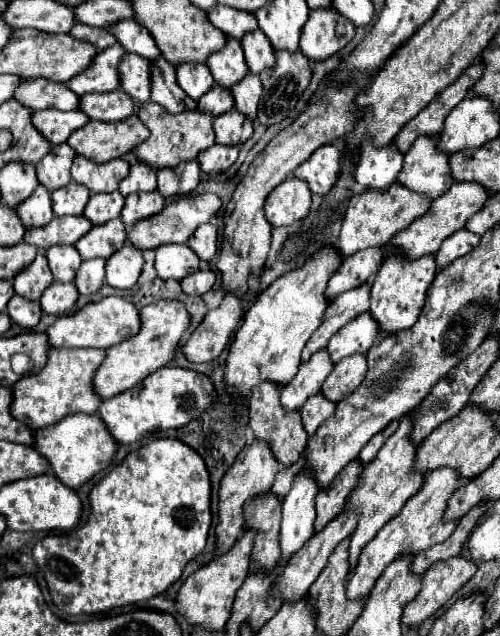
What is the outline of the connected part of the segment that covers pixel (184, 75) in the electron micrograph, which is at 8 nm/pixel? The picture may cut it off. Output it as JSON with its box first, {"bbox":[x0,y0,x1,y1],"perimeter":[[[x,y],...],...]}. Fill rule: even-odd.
{"bbox":[176,62,214,102],"perimeter":[[[190,62],[176,66],[176,80],[194,102],[202,98],[214,84],[214,78],[210,76],[206,64],[190,64]]]}

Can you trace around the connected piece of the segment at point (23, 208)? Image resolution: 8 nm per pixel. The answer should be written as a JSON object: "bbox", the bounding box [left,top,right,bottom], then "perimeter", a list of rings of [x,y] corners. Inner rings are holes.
{"bbox":[16,186,54,228],"perimeter":[[[38,186],[30,198],[26,198],[18,208],[16,208],[22,224],[26,228],[32,226],[44,226],[54,218],[52,212],[52,202],[50,202],[50,192],[46,192],[46,188]]]}

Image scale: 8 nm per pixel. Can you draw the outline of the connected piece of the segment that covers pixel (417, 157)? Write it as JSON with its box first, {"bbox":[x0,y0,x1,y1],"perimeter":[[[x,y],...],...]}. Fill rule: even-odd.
{"bbox":[396,136,454,200],"perimeter":[[[418,136],[418,140],[404,154],[402,172],[396,182],[416,194],[426,196],[428,200],[436,200],[454,184],[448,154],[436,150],[434,136]]]}

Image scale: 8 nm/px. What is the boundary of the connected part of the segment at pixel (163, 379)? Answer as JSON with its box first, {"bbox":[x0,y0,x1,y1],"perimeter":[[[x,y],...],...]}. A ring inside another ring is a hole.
{"bbox":[98,366,216,444],"perimeter":[[[166,366],[146,376],[138,388],[130,388],[114,398],[104,400],[98,408],[98,416],[104,420],[108,432],[118,444],[132,444],[156,430],[182,428],[208,410],[214,404],[214,398],[216,392],[208,376],[178,366]]]}

